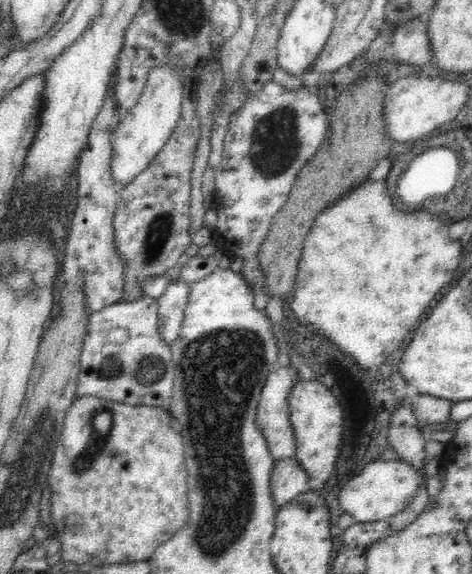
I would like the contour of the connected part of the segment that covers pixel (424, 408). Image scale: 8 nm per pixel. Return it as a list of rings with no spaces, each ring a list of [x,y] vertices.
[[[431,394],[413,395],[409,402],[419,425],[445,423],[449,417],[451,402],[447,398],[438,398]]]

